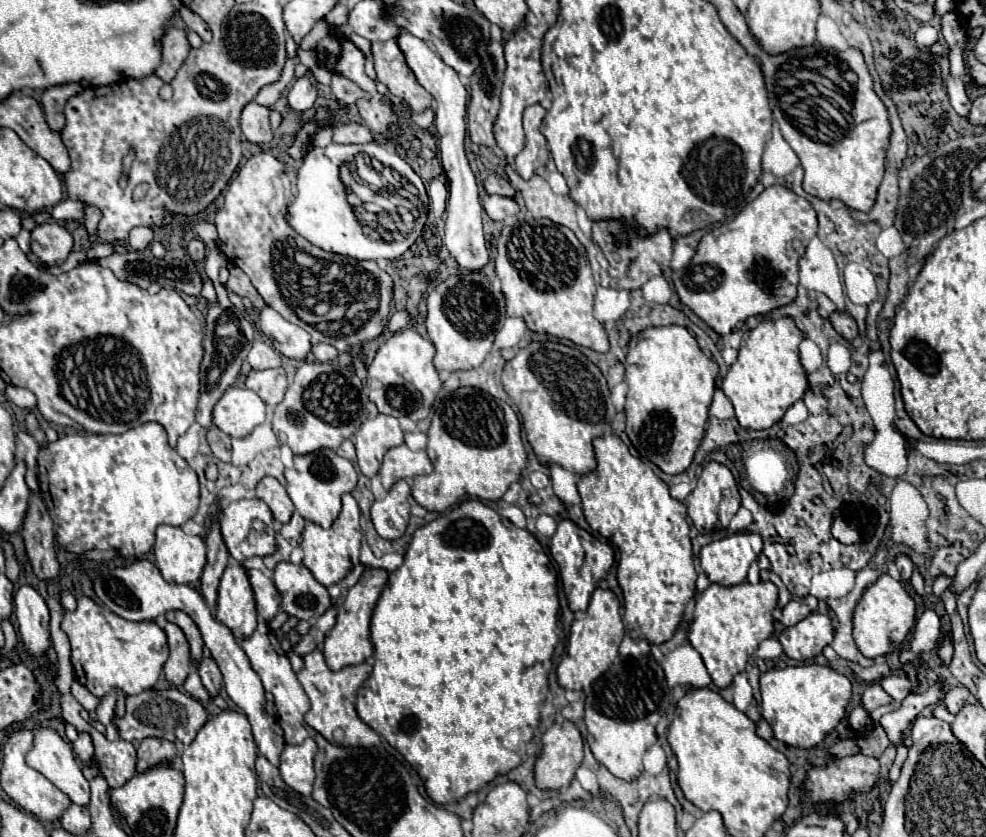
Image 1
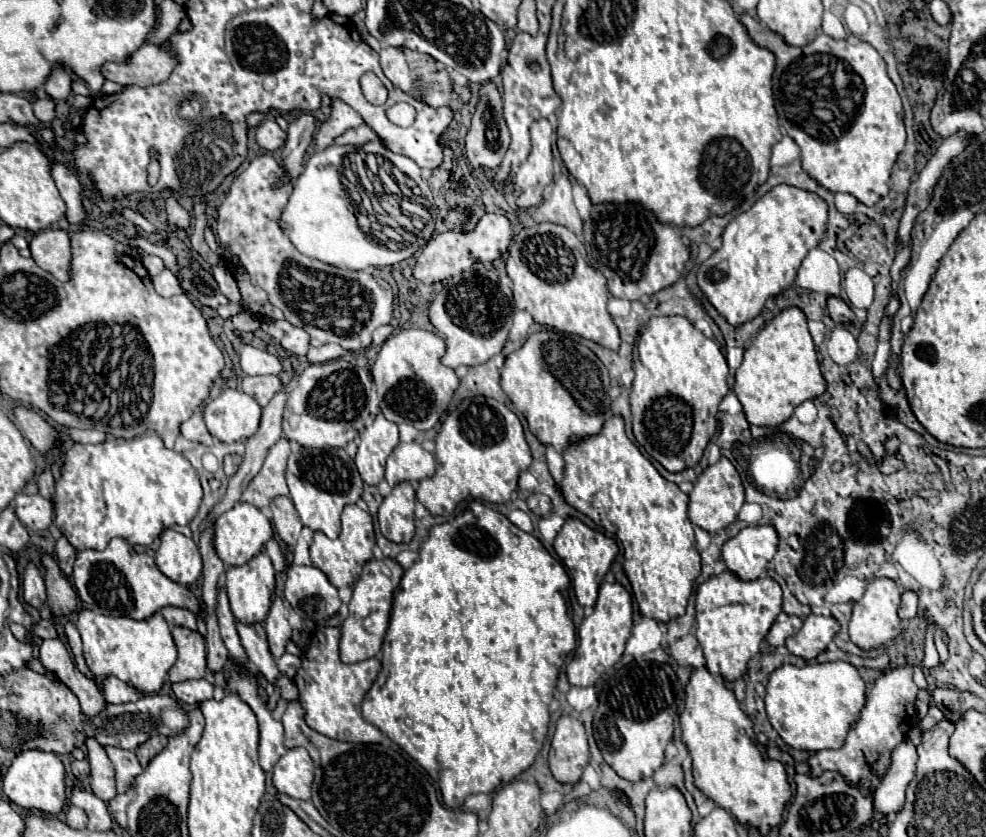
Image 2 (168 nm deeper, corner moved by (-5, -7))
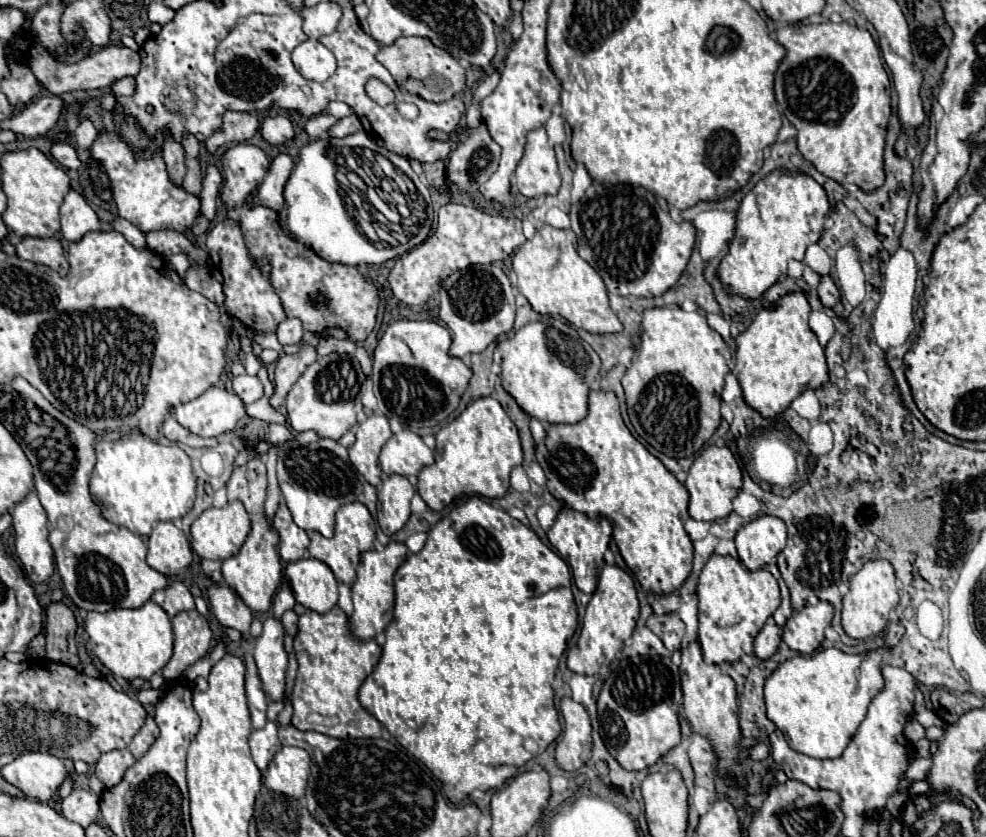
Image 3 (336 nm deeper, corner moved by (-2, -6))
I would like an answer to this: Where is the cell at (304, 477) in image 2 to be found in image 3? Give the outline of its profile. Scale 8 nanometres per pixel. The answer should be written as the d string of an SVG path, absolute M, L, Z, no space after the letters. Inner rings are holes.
M318 439L316 443L300 445L300 443L286 443L278 453L278 483L280 491L286 497L286 505L294 517L294 523L304 531L318 531L324 537L334 535L334 515L340 505L352 503L362 495L364 477L354 469L348 459L348 451L334 439Z

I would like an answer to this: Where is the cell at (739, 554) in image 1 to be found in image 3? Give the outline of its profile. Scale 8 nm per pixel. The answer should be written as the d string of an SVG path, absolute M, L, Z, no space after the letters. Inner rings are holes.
M762 515L754 521L750 521L748 525L744 525L738 533L736 533L736 551L738 551L738 559L742 563L746 563L746 559L752 561L754 567L762 567L768 565L772 559L776 559L776 555L786 547L786 525L782 519L772 517L772 515Z

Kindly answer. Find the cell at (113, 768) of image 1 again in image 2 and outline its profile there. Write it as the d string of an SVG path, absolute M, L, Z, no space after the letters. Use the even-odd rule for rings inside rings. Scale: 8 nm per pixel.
M107 746L105 748L109 760L115 766L115 780L117 780L117 792L127 792L131 788L131 784L135 782L135 778L143 772L135 752L131 750L123 750L123 748L115 748L115 746Z

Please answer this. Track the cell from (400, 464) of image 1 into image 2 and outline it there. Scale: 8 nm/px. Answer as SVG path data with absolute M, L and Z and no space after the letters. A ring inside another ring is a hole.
M399 442L395 450L389 454L385 464L385 480L389 486L397 486L407 480L423 480L433 476L437 462L431 452L427 452L417 442Z

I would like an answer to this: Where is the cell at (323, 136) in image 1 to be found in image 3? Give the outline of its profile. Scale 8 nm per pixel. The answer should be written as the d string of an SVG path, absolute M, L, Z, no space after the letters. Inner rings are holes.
M320 113L320 115L316 115L316 117L310 117L304 129L306 129L306 133L308 133L312 139L320 139L320 137L322 137L330 127L334 127L338 121L340 121L340 119L334 117L334 115L330 115L330 113Z

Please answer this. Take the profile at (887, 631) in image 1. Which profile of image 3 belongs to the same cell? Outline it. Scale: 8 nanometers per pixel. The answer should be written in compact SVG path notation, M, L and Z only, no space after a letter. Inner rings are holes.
M868 561L852 579L850 591L842 599L842 627L852 639L868 639L884 631L888 613L898 605L898 589L894 569L888 561Z

